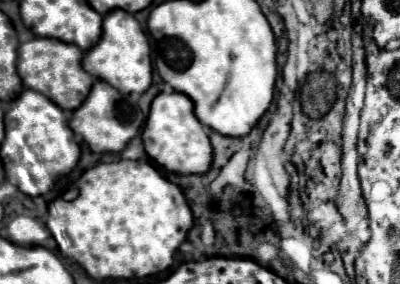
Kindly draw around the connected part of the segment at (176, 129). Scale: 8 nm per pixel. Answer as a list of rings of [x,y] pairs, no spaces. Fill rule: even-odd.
[[[158,93],[150,105],[146,125],[142,129],[146,153],[162,167],[174,173],[206,173],[212,163],[212,147],[202,123],[194,115],[194,105],[184,93]]]

